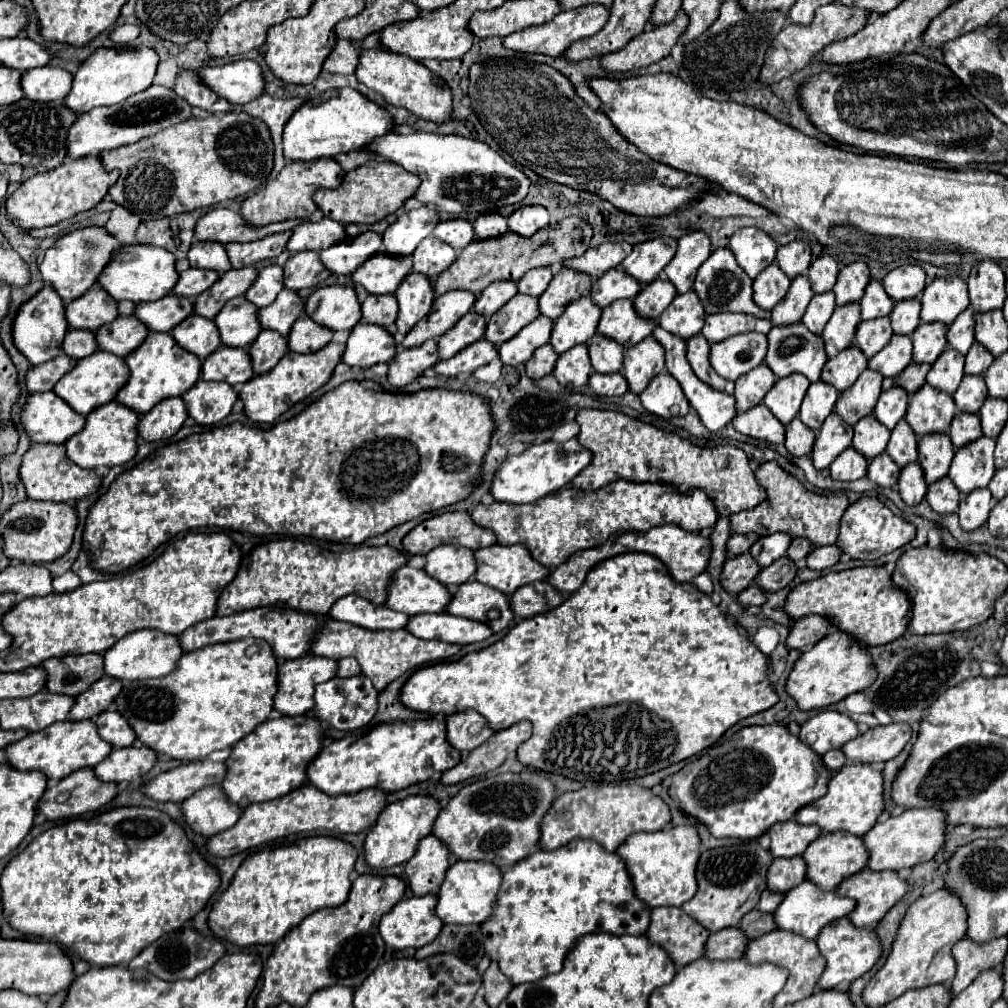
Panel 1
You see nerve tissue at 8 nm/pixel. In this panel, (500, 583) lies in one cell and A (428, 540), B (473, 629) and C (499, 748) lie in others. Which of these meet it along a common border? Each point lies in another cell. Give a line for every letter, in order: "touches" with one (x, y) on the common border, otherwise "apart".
A: touches (485, 547)
B: apart
C: apart

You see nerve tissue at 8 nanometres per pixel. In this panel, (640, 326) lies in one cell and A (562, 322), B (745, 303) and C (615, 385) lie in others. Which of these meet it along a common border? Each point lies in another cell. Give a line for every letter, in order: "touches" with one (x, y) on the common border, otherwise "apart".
A: touches (598, 321)
B: apart
C: apart

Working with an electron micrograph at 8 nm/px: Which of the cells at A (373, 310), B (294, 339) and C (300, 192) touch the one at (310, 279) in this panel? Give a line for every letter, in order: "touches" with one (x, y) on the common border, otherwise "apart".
A: apart
B: apart
C: apart

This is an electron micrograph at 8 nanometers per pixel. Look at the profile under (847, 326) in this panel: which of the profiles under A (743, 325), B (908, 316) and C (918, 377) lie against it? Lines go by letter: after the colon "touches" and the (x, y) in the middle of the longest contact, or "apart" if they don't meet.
A: apart
B: apart
C: apart

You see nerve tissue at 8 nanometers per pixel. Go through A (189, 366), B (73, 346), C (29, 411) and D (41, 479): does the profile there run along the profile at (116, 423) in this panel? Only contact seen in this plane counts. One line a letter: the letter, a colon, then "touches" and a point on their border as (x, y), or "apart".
A: touches (126, 406)
B: apart
C: touches (77, 431)
D: touches (74, 462)

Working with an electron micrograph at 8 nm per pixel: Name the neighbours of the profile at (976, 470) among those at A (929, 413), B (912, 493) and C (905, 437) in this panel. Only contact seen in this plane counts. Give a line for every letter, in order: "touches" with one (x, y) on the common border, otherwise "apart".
A: apart
B: apart
C: apart

